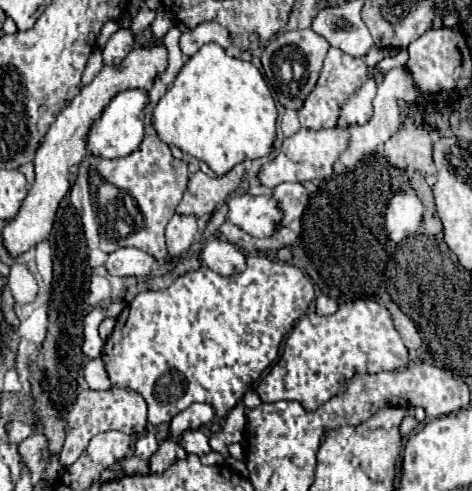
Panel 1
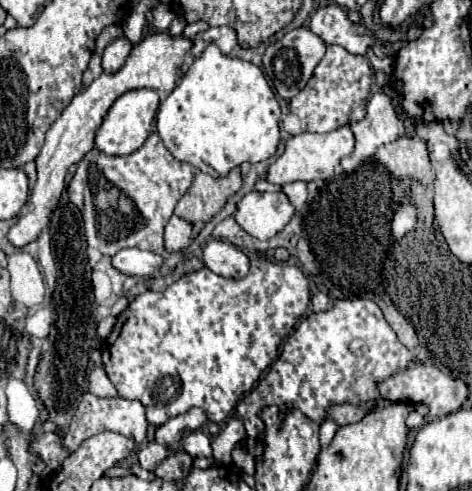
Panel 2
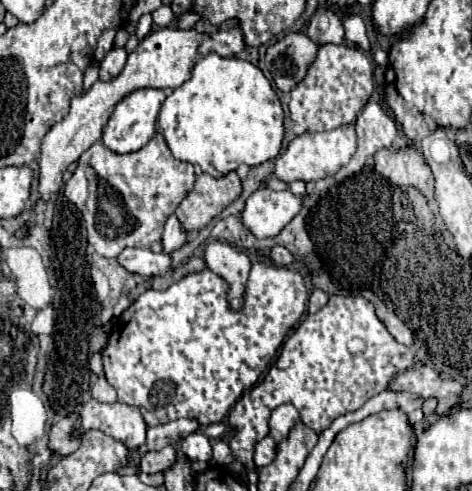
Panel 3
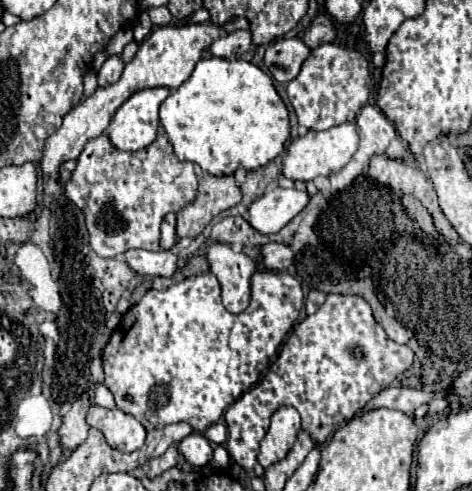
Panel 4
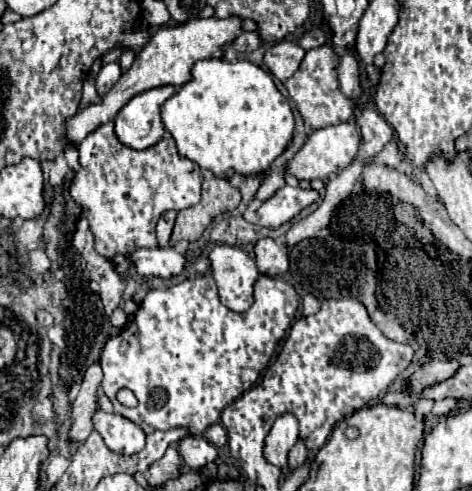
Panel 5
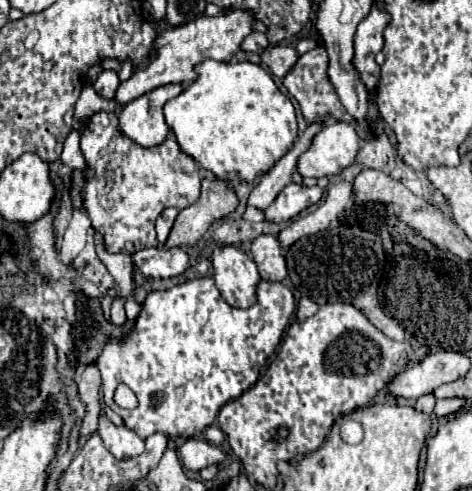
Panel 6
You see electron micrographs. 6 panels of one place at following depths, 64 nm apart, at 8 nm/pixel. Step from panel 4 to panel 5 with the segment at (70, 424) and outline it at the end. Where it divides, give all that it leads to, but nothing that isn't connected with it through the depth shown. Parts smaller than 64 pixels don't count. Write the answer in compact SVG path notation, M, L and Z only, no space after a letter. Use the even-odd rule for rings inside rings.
M96 362L86 370L80 392L72 402L72 426L68 430L70 442L84 442L92 432L92 414L98 408L96 392L100 382L102 382L102 368Z

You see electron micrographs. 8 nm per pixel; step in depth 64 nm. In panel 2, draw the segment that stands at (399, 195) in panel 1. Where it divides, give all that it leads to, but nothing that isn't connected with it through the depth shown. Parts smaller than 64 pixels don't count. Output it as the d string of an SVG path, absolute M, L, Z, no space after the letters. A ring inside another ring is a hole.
M408 202L408 204L398 204L394 210L394 216L390 220L390 228L392 228L392 236L394 240L400 240L402 236L406 236L408 232L414 230L418 220L418 210L416 204Z

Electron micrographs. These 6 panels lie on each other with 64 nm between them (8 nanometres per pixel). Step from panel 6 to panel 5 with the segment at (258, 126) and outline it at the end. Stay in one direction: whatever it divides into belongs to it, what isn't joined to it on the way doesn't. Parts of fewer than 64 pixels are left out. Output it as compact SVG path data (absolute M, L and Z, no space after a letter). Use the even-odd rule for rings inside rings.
M208 58L208 60L200 60L194 64L192 68L192 80L186 82L184 86L180 86L176 90L174 96L170 96L164 104L162 104L162 122L164 122L164 128L172 134L174 142L176 142L176 148L178 148L178 154L180 158L188 158L192 162L196 162L202 170L210 170L214 176L218 178L232 178L234 174L260 174L264 170L270 168L270 164L284 152L284 148L288 146L288 142L292 140L292 132L294 132L294 116L292 116L292 110L288 106L288 100L278 92L278 88L274 86L274 80L268 72L264 72L260 66L248 62L248 60L236 60L236 62L228 62L224 58Z

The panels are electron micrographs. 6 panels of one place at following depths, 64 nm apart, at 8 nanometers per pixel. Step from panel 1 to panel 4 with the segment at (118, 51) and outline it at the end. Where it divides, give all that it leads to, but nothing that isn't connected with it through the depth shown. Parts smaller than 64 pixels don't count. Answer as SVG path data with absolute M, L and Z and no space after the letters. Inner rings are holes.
M114 54L114 56L106 58L106 62L102 64L102 68L98 70L98 84L106 86L112 80L118 80L122 70L124 70L124 60L122 60L120 54Z

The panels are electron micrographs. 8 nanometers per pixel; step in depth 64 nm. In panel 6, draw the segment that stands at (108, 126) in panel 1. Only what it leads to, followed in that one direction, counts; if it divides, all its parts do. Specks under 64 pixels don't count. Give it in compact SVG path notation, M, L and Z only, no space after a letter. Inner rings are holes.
M166 84L152 92L146 92L126 104L118 116L120 132L132 142L148 148L166 140L170 128L164 122L164 104L182 92L180 84Z

